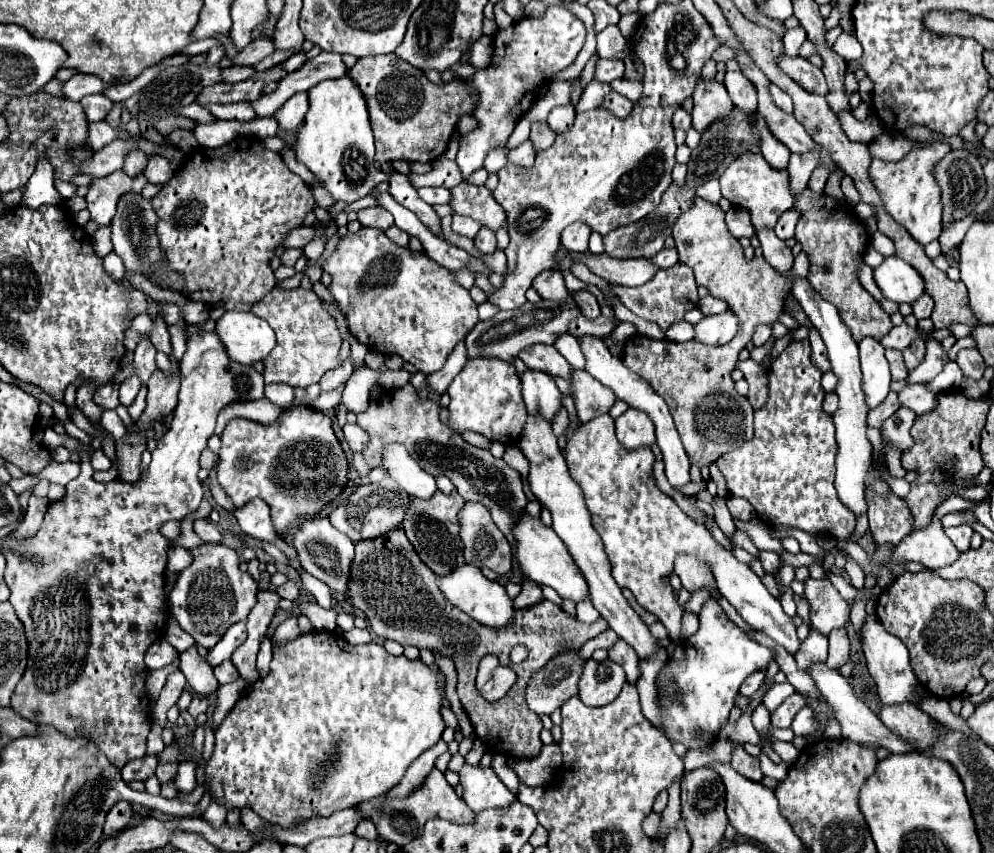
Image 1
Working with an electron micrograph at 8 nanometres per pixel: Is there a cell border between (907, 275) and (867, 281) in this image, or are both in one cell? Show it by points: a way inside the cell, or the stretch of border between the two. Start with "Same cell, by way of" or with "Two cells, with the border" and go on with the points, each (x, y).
Two cells, with the border (874, 269), (874, 281), (876, 281), (876, 285), (878, 285), (880, 291), (882, 291), (882, 293), (884, 294), (884, 298)

